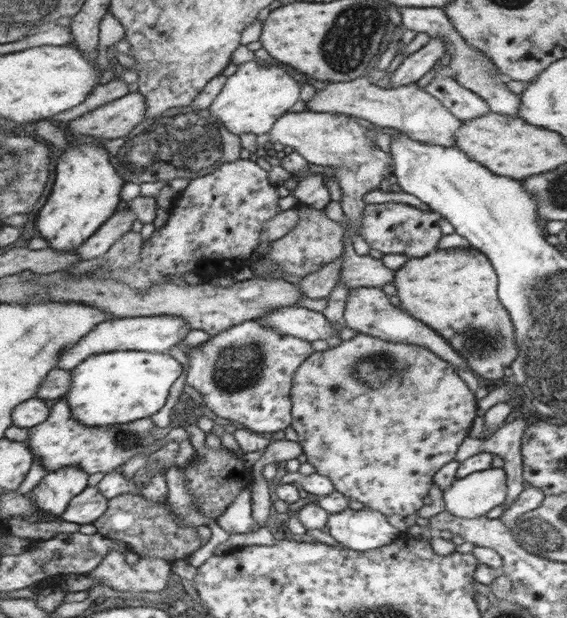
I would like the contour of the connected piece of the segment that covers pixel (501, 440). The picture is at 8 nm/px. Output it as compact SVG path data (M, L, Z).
M519 410L519 415L511 423L503 425L495 433L485 439L467 439L459 444L457 460L463 461L470 455L479 452L494 453L503 460L503 471L506 475L506 495L503 501L503 511L515 501L524 489L522 478L522 461L520 458L520 441L525 430L525 417Z

